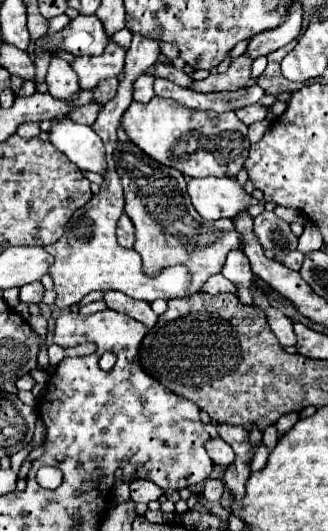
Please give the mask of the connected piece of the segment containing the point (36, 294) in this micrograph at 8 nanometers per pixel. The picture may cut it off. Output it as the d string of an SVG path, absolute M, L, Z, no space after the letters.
M40 281L36 283L28 283L24 287L20 287L20 301L22 303L40 303L42 301L42 295L44 295L44 287Z

